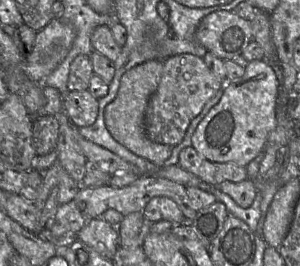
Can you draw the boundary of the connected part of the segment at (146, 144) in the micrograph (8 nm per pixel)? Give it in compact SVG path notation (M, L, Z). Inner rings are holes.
M150 60L123 74L116 98L104 111L105 124L112 137L135 155L161 168L171 156L172 147L151 141L144 129L144 117L150 97L157 90L163 72L163 60Z

